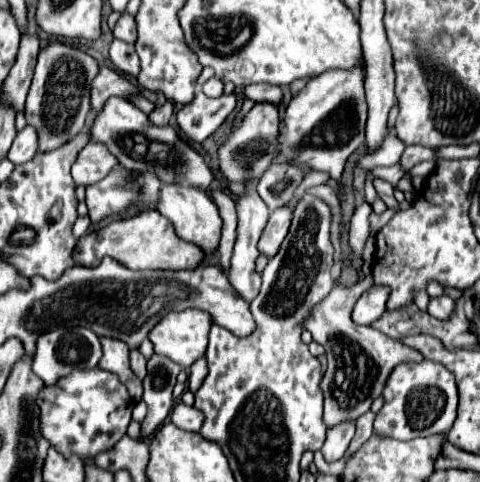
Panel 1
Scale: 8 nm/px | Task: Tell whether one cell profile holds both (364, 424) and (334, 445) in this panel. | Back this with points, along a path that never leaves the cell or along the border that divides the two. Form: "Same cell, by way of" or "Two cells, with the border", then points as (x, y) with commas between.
Two cells, with the border (347, 454), (347, 450), (349, 449), (350, 443), (352, 442), (352, 439), (355, 435), (355, 422)

